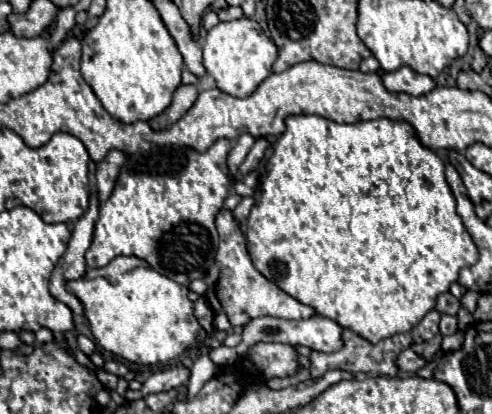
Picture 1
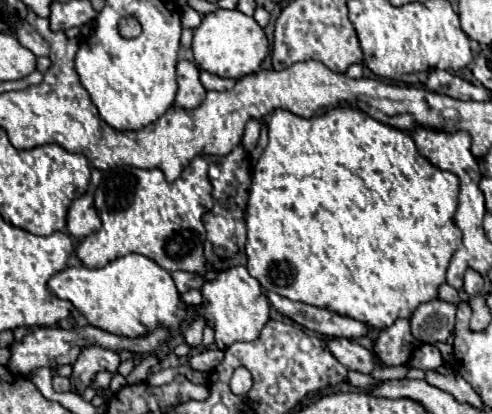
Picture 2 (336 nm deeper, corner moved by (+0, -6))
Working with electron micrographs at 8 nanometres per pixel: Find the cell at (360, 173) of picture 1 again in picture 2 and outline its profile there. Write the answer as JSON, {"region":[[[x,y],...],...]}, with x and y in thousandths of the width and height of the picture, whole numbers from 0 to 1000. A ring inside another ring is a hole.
{"region":[[[711,254],[679,258],[663,268],[659,278],[642,278],[630,287],[598,278],[593,268],[581,268],[581,263],[561,263],[545,297],[545,331],[549,331],[545,355],[528,374],[512,418],[508,481],[500,500],[500,553],[504,553],[504,577],[500,577],[504,640],[500,645],[508,664],[528,679],[537,703],[557,703],[593,727],[618,727],[626,737],[671,746],[679,756],[740,775],[756,795],[785,795],[813,766],[833,771],[837,751],[846,751],[854,732],[878,727],[886,717],[890,693],[907,679],[907,650],[911,650],[915,621],[939,587],[939,563],[923,543],[923,514],[931,505],[931,466],[935,466],[935,437],[923,418],[898,413],[882,403],[866,379],[858,379],[829,316],[805,312],[797,302],[780,302],[756,287],[748,273]]]}

